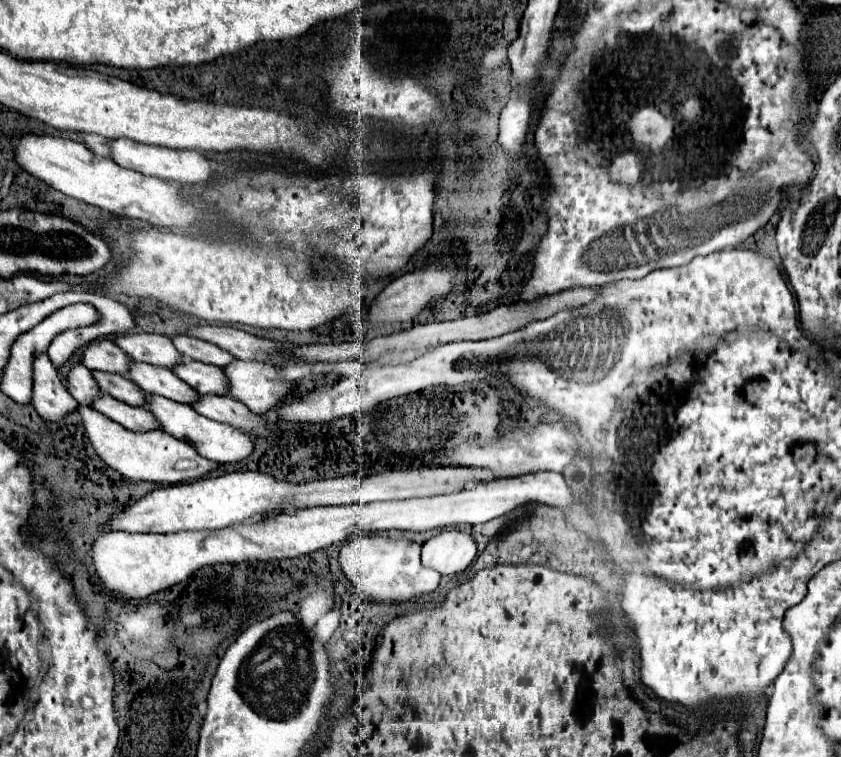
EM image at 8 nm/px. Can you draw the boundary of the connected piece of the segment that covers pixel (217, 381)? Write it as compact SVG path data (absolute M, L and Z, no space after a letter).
M188 358L174 366L172 370L178 378L182 378L200 394L228 394L228 378L224 378L222 368Z

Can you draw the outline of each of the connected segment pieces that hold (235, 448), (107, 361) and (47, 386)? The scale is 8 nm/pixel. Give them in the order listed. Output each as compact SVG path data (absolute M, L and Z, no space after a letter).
M148 394L148 404L144 408L148 408L158 418L164 432L172 434L174 438L186 440L188 444L192 444L198 450L200 456L204 456L208 460L214 460L214 462L220 462L220 464L240 462L240 460L248 458L252 454L252 450L254 450L252 440L244 432L240 432L240 430L236 430L236 428L232 428L228 424L204 418L204 416L196 414L196 410L192 410L192 406L188 406L188 404L180 404L180 402L168 400L164 396Z
M96 340L86 346L82 364L88 370L102 370L102 372L112 372L112 374L128 374L132 358L124 354L112 340Z
M40 354L34 360L32 406L46 422L60 422L66 414L78 408L78 402L62 386L48 354Z

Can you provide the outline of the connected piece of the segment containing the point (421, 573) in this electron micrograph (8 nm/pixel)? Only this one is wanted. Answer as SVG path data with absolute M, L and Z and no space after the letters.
M358 536L342 546L338 560L352 588L358 590L364 598L384 604L402 604L432 594L440 584L440 574L422 566L420 548L420 544L412 544L408 540Z

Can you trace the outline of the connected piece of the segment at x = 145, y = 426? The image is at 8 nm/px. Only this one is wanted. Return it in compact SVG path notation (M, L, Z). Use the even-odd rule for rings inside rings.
M98 396L94 400L92 408L106 414L112 420L116 420L124 428L134 430L134 432L148 432L148 430L160 428L160 426L156 426L156 418L152 418L152 414L148 414L148 410L128 406L112 396Z

